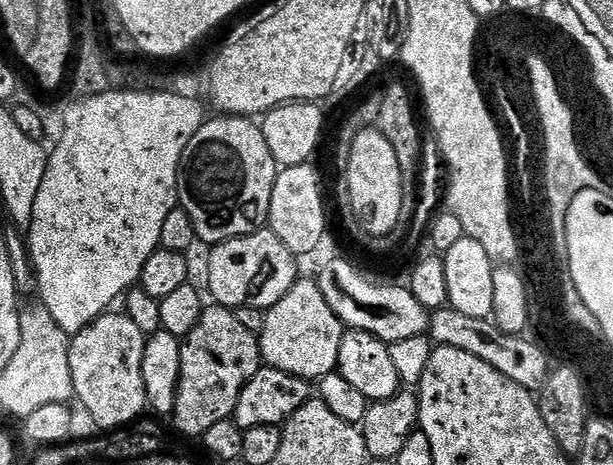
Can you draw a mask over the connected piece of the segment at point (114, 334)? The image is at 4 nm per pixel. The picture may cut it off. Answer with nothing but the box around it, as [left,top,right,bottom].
[69,311,146,431]

